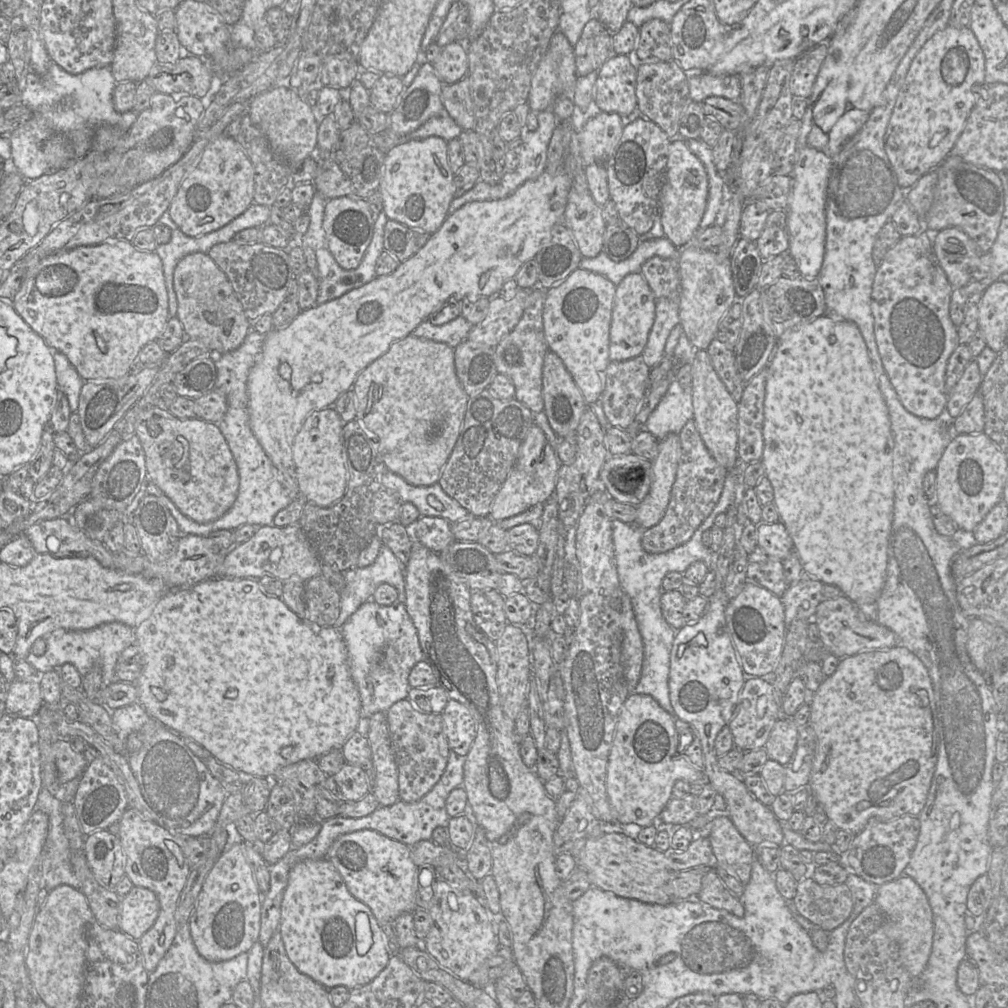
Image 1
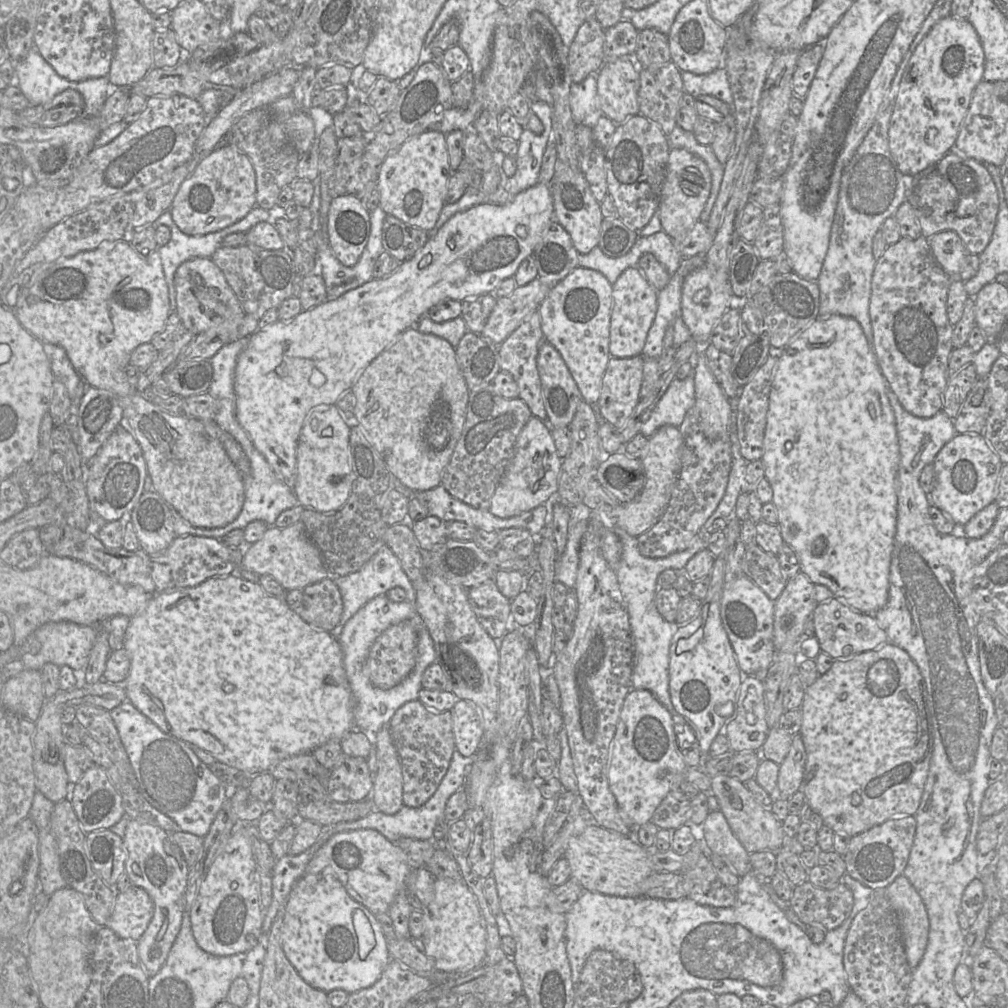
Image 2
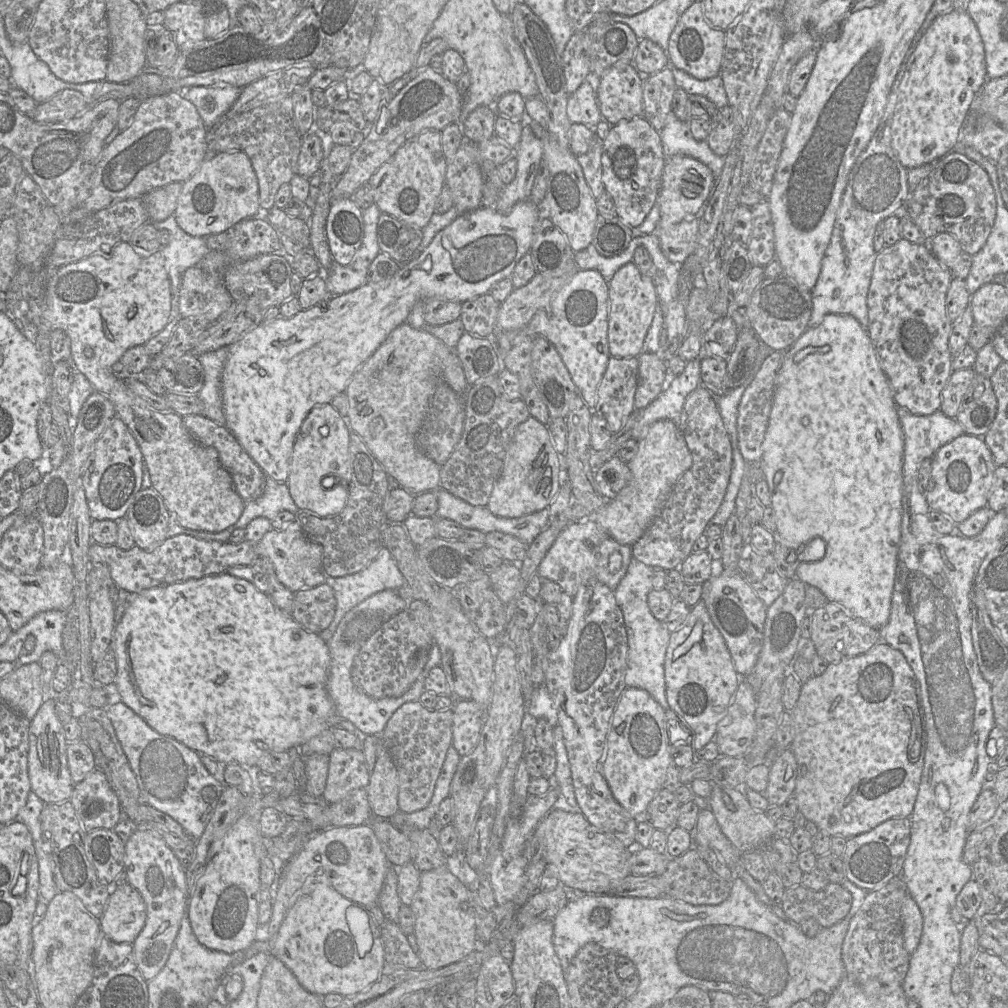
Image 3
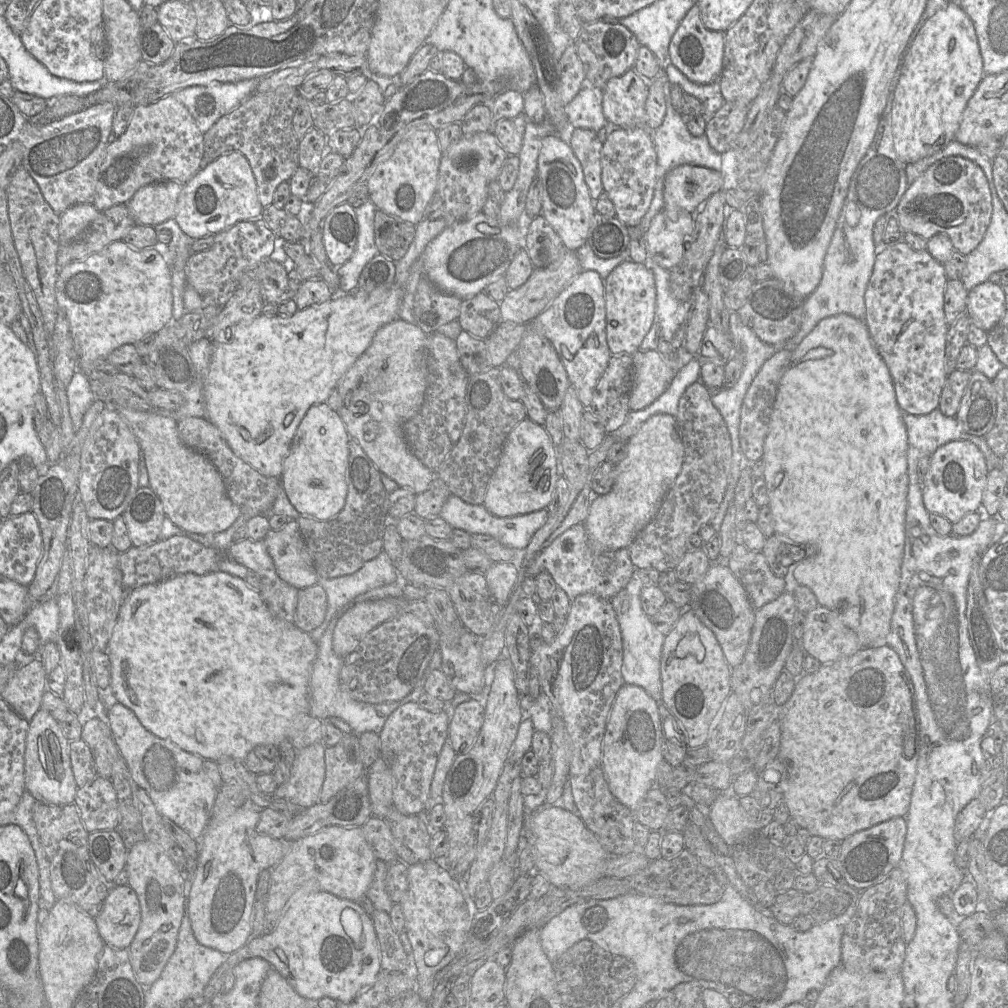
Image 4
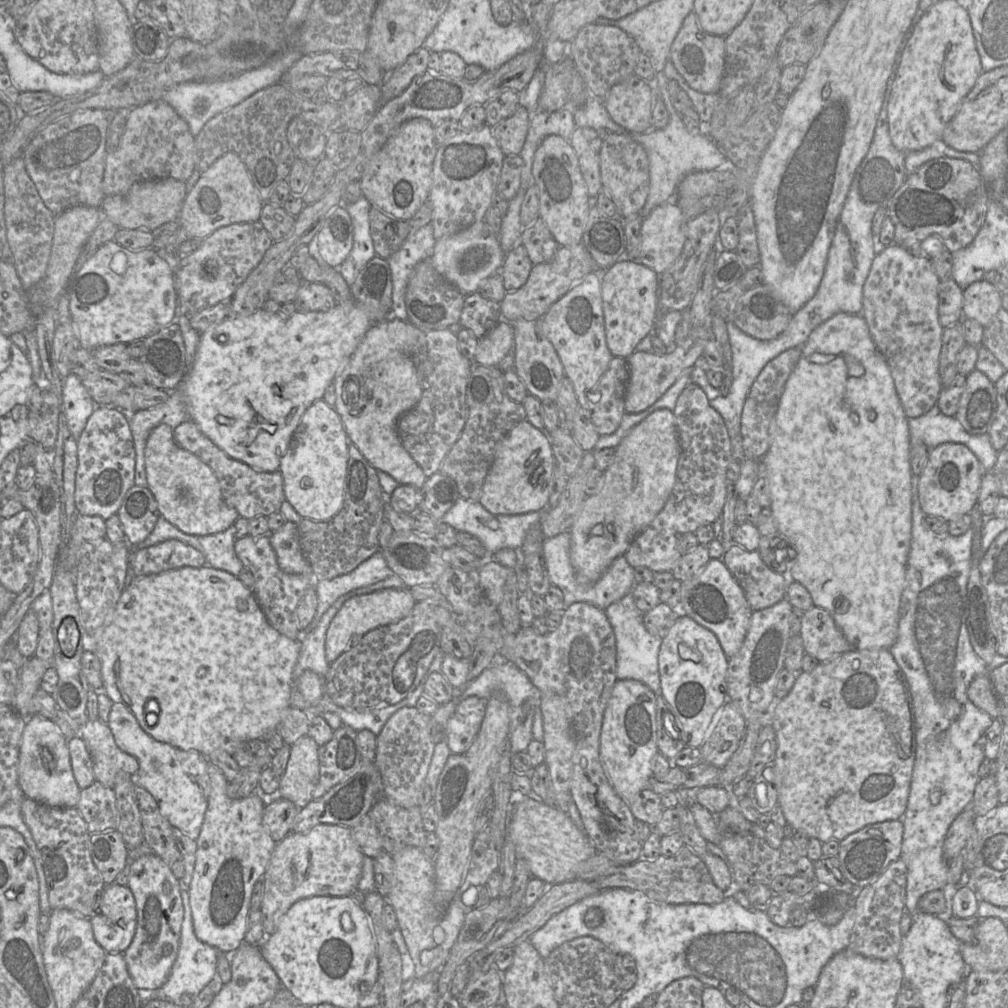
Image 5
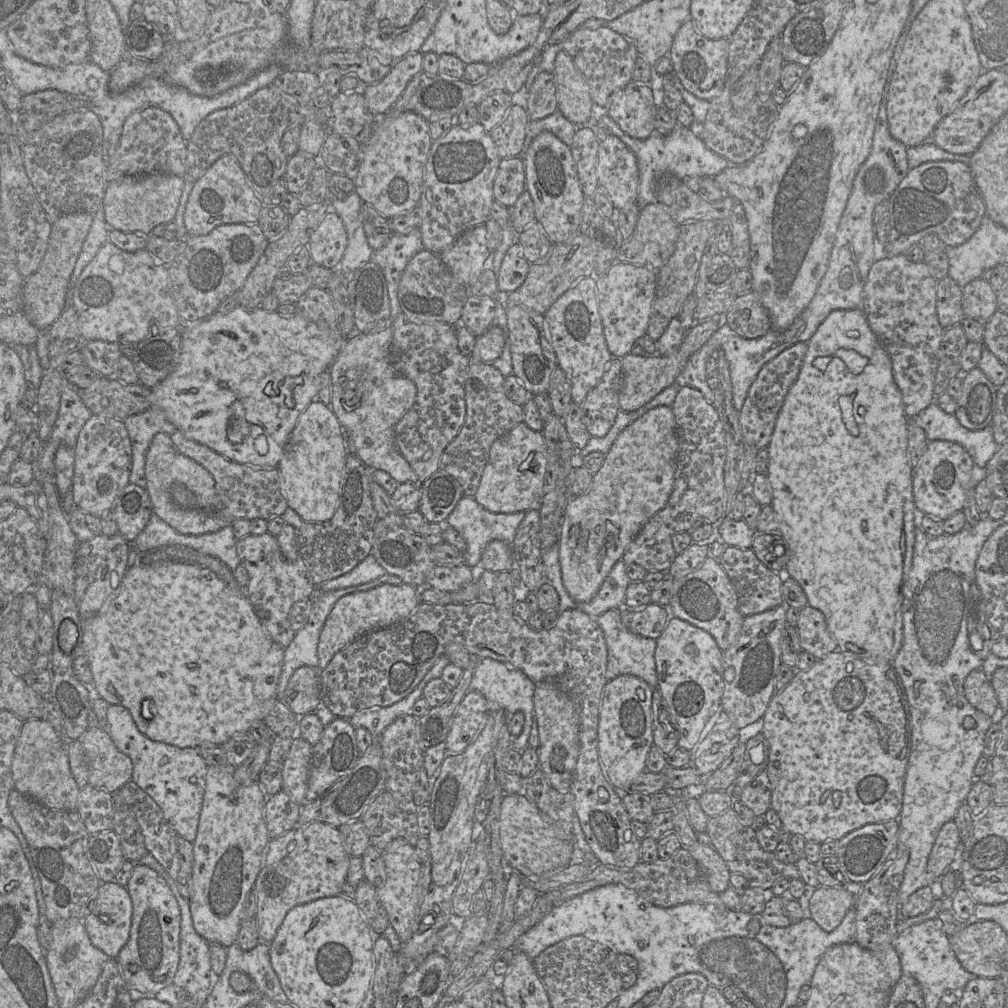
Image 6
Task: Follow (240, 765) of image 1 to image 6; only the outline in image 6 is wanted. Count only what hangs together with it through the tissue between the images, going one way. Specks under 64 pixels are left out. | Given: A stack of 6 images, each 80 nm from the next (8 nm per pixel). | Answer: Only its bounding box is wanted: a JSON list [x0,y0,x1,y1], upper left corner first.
[83,561,285,748]

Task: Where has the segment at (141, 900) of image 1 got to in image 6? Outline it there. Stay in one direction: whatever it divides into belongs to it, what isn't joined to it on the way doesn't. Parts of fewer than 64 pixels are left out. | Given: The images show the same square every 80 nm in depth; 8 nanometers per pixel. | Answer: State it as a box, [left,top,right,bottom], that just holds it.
[82,882,133,958]

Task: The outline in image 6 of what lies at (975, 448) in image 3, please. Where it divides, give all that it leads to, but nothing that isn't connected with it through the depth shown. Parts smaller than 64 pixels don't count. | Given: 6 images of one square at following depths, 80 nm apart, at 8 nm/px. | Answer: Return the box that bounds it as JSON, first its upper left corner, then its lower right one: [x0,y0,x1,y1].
[913,440,974,520]

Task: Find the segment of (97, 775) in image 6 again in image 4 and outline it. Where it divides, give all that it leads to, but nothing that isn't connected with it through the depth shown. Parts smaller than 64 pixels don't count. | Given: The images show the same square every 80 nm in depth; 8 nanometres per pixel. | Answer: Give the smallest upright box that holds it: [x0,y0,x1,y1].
[81,717,121,779]

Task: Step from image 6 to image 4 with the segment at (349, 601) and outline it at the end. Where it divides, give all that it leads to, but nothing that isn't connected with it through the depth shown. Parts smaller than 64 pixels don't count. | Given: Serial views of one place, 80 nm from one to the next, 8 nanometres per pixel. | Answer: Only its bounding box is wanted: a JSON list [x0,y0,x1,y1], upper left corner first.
[332,598,405,657]

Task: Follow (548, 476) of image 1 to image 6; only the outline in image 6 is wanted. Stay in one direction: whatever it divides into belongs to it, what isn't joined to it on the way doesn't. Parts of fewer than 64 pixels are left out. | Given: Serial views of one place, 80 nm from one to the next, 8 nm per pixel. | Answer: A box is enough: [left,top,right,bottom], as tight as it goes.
[473,421,547,513]

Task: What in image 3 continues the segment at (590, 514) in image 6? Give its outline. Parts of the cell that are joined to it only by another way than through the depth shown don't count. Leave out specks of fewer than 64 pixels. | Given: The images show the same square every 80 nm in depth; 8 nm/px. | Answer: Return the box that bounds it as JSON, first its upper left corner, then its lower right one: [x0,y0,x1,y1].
[592,421,693,546]

